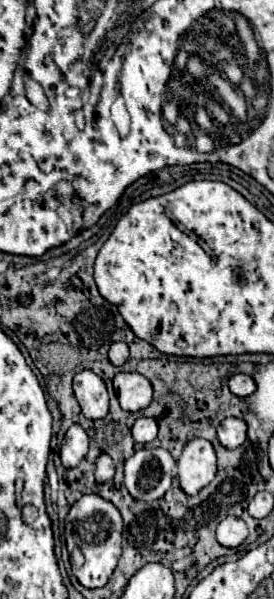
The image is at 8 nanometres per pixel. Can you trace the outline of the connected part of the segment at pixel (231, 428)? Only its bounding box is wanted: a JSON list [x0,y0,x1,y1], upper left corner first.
[217,418,247,450]

